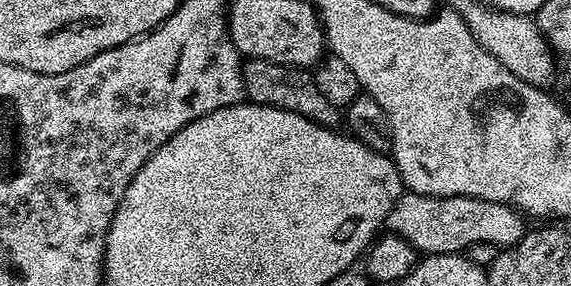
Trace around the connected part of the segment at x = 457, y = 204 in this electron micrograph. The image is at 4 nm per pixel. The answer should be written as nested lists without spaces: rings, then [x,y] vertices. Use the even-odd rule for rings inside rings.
[[[402,193],[391,209],[387,227],[422,256],[455,255],[468,252],[469,247],[479,242],[487,242],[500,249],[514,247],[525,236],[527,224],[524,221],[522,212],[507,203],[462,195],[439,197]]]

